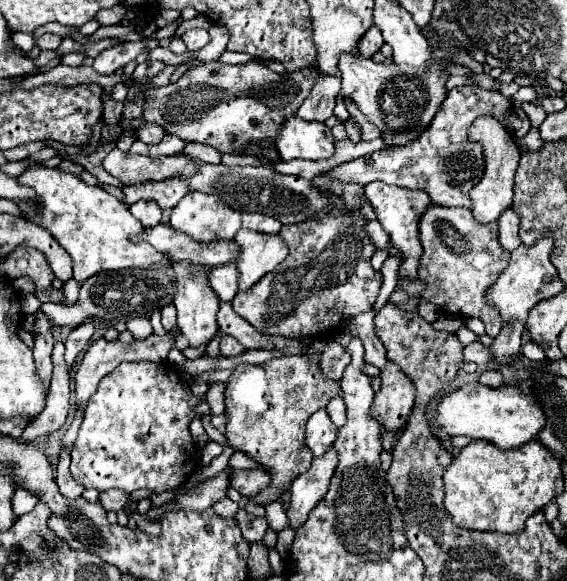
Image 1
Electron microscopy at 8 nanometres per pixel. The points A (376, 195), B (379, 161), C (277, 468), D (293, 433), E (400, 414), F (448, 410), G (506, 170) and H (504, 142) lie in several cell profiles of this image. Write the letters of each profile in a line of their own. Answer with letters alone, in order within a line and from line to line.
A
B
C D
E
F
G H

